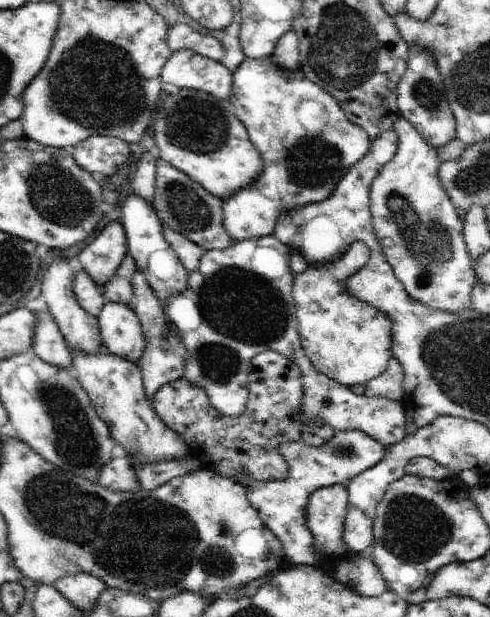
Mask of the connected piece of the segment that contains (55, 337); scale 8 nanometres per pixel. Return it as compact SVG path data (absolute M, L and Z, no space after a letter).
M36 311L36 332L34 332L33 351L48 364L58 366L62 370L72 371L72 354L66 346L66 340L56 326L50 311Z

